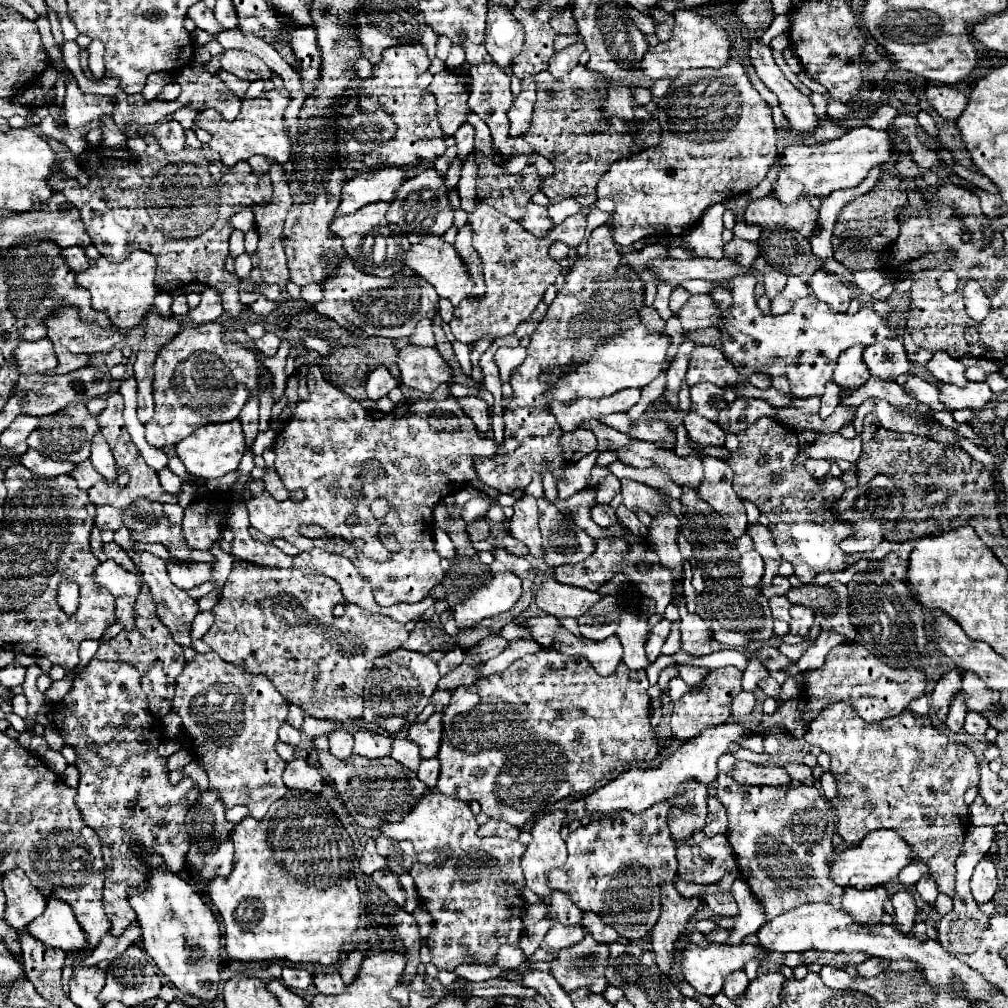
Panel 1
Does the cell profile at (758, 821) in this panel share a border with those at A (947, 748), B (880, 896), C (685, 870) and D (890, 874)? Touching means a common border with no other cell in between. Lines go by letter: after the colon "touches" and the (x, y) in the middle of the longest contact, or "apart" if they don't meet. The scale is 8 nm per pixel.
A: touches (837, 815)
B: touches (843, 897)
C: touches (733, 851)
D: touches (832, 874)

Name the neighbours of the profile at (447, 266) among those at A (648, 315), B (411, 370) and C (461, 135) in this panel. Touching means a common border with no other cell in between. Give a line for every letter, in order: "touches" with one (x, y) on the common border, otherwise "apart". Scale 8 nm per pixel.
A: apart
B: apart
C: apart

